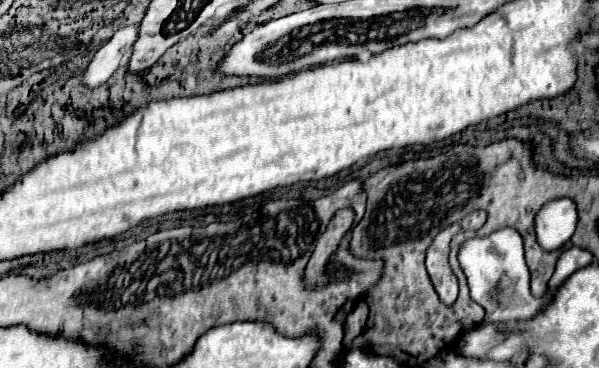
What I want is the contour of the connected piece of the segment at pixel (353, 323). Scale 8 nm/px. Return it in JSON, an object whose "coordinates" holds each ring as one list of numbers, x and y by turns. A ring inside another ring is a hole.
{"coordinates":[[358,302,351,313,347,315,344,324,343,345,351,349,352,340,358,336,366,325,369,307,365,302]]}

